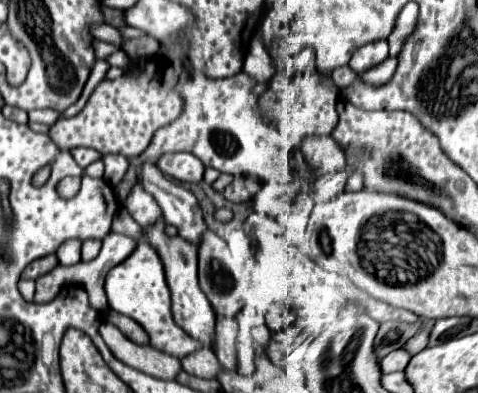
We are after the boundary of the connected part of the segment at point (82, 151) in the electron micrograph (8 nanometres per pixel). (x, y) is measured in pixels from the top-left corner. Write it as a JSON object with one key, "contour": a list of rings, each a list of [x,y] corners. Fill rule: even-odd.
{"contour":[[[77,147],[71,151],[71,155],[75,157],[75,161],[85,169],[87,165],[91,165],[93,161],[99,161],[101,159],[101,153],[99,151],[93,151],[93,149],[87,149],[87,147]]]}

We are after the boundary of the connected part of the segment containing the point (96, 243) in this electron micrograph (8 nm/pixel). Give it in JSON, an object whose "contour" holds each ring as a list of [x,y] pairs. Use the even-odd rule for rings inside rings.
{"contour":[[[87,239],[83,243],[83,249],[81,249],[81,259],[83,261],[91,261],[99,255],[99,249],[101,249],[101,241],[99,239]]]}

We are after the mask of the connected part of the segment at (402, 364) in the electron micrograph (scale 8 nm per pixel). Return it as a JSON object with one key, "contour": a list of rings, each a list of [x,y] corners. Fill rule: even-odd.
{"contour":[[[397,349],[389,355],[385,355],[381,361],[379,361],[379,367],[381,367],[381,373],[393,373],[393,371],[403,371],[409,363],[411,355],[405,351],[405,349]]]}

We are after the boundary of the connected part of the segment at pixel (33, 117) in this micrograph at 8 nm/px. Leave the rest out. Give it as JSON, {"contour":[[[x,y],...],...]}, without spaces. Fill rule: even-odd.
{"contour":[[[41,109],[41,111],[31,111],[29,113],[29,121],[31,123],[47,123],[53,125],[59,119],[57,111],[49,111],[49,109]]]}

